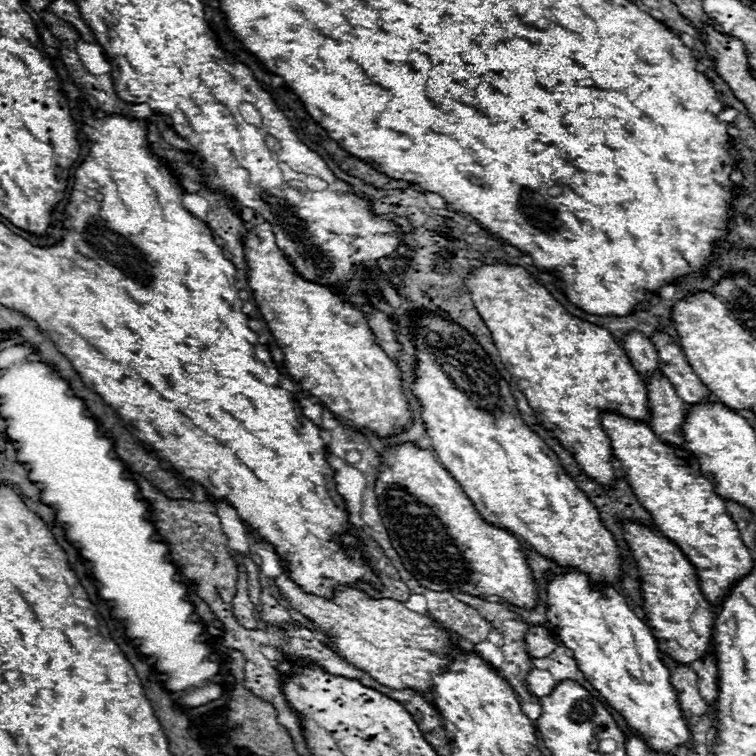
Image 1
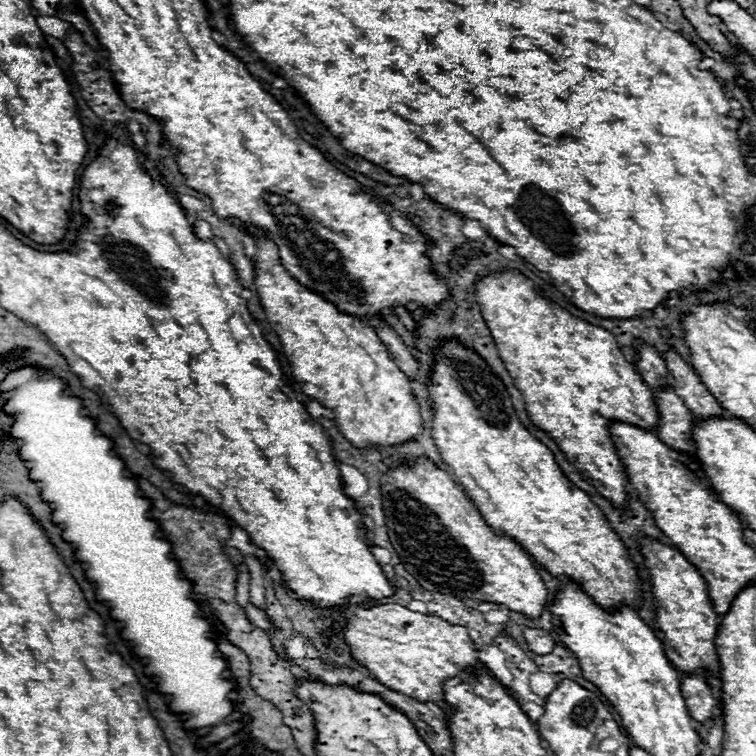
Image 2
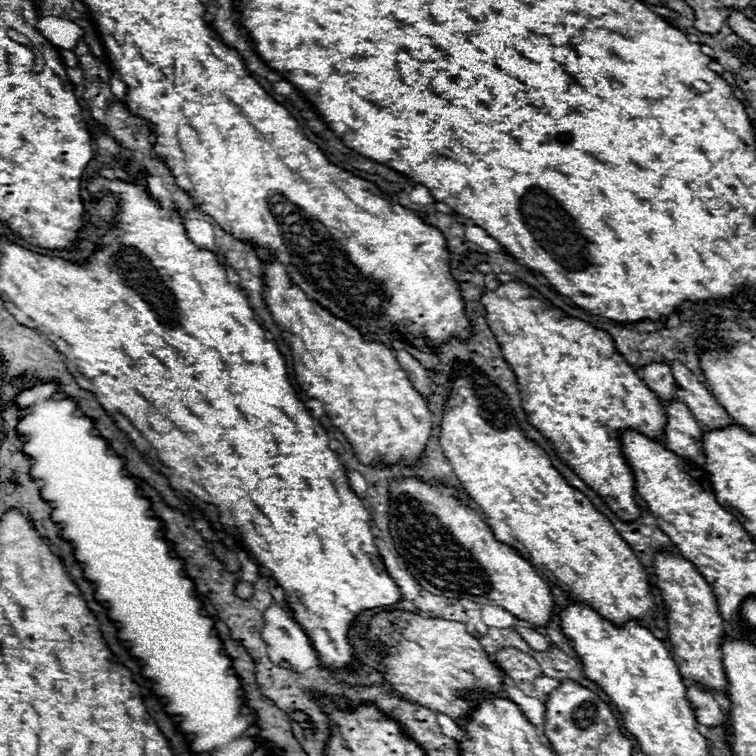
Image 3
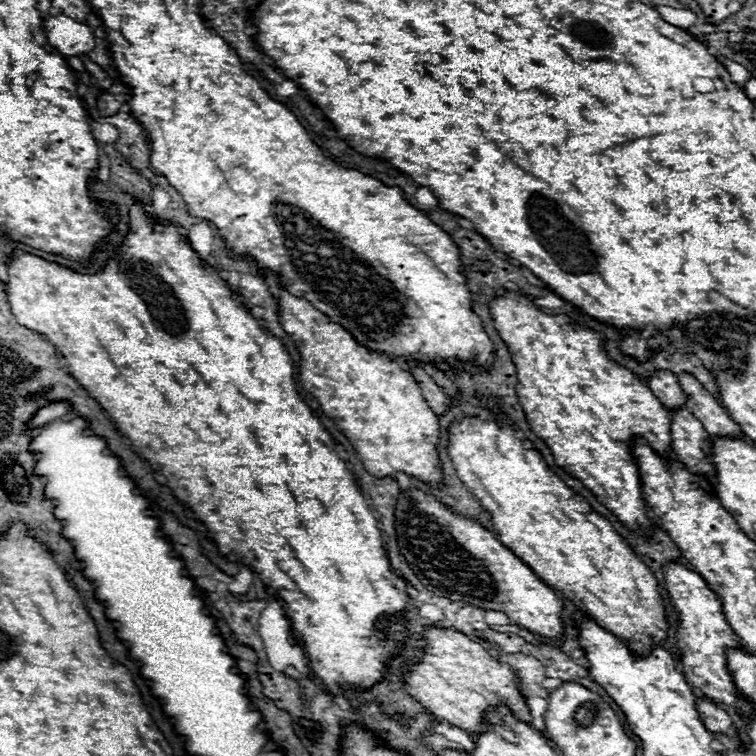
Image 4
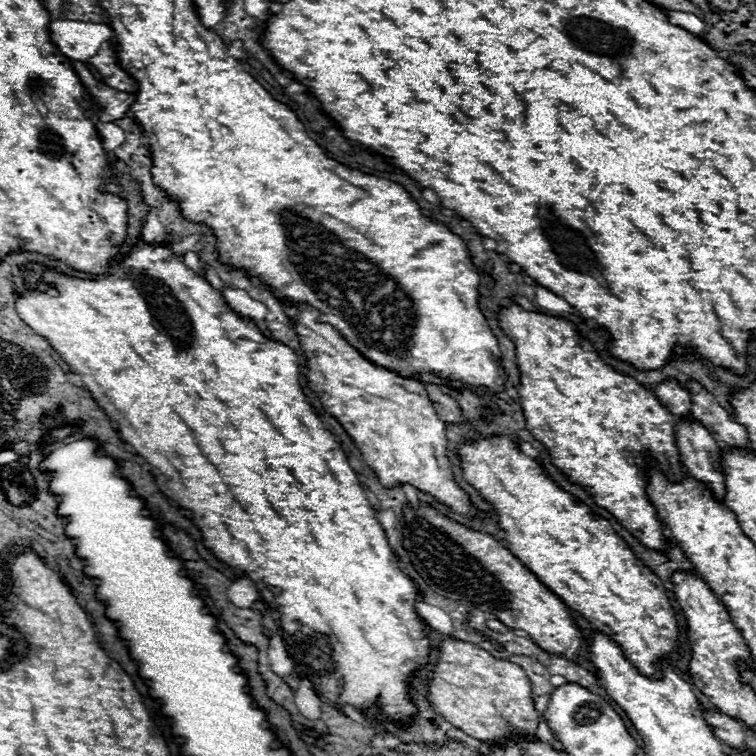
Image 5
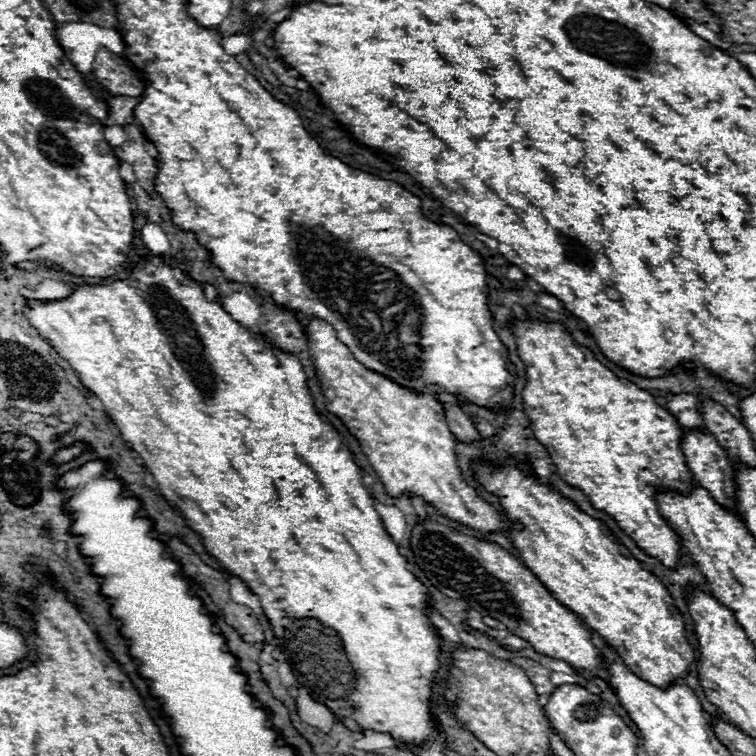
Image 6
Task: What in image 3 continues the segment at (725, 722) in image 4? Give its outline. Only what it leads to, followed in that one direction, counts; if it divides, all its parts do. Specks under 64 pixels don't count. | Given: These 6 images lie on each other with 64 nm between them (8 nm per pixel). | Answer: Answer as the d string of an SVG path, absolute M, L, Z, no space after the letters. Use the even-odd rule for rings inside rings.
M690 684L690 702L694 702L694 714L698 714L700 724L722 726L726 722L724 712L714 700L714 696L700 684Z

